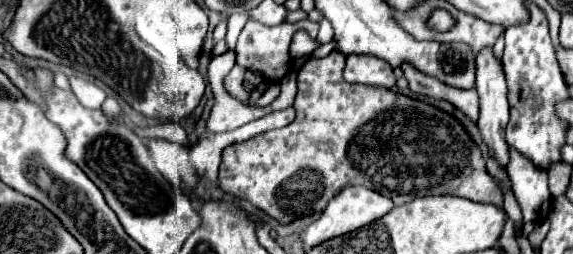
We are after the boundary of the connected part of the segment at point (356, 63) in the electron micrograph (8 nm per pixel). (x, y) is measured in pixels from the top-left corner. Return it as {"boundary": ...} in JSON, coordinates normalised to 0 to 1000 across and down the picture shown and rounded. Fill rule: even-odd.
{"boundary":[[[627,217],[606,224],[599,303],[609,327],[661,335],[661,343],[675,343],[675,350],[682,350],[693,319],[682,280],[682,256],[675,256],[675,240],[668,240],[665,224],[627,224]]]}

